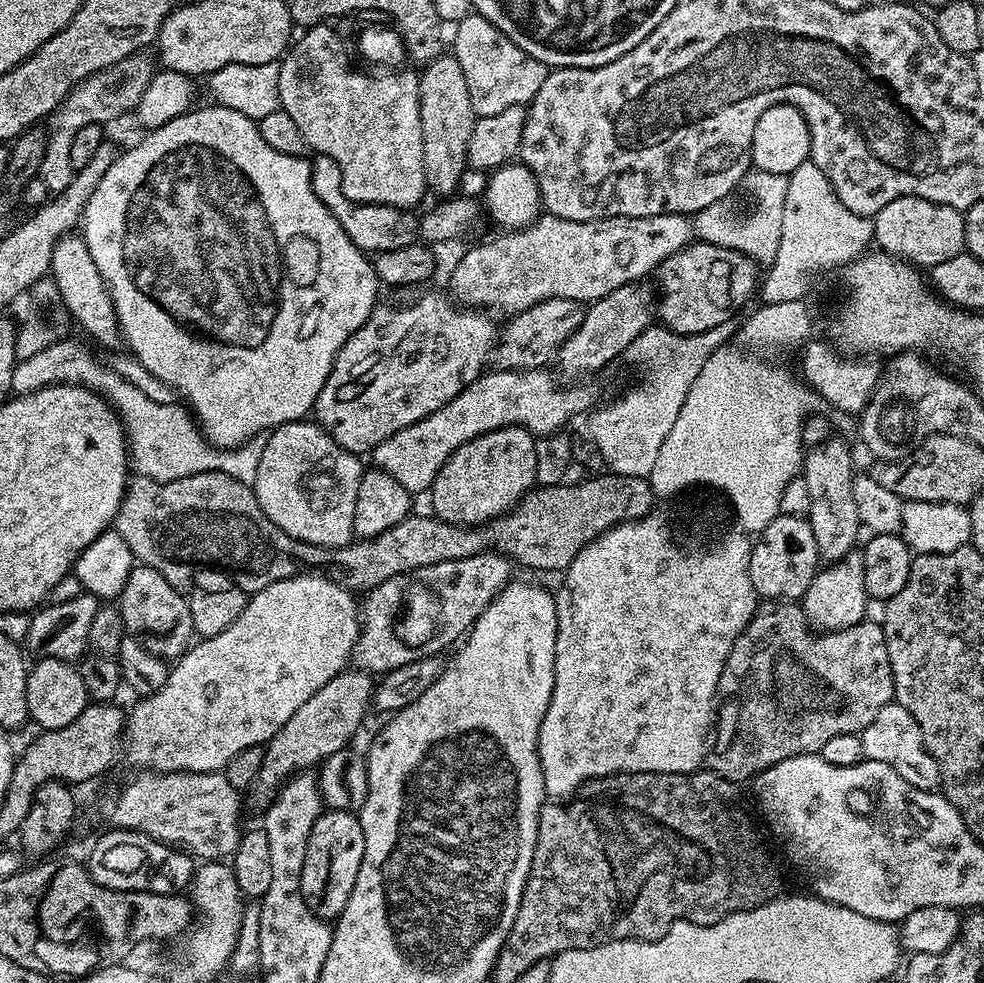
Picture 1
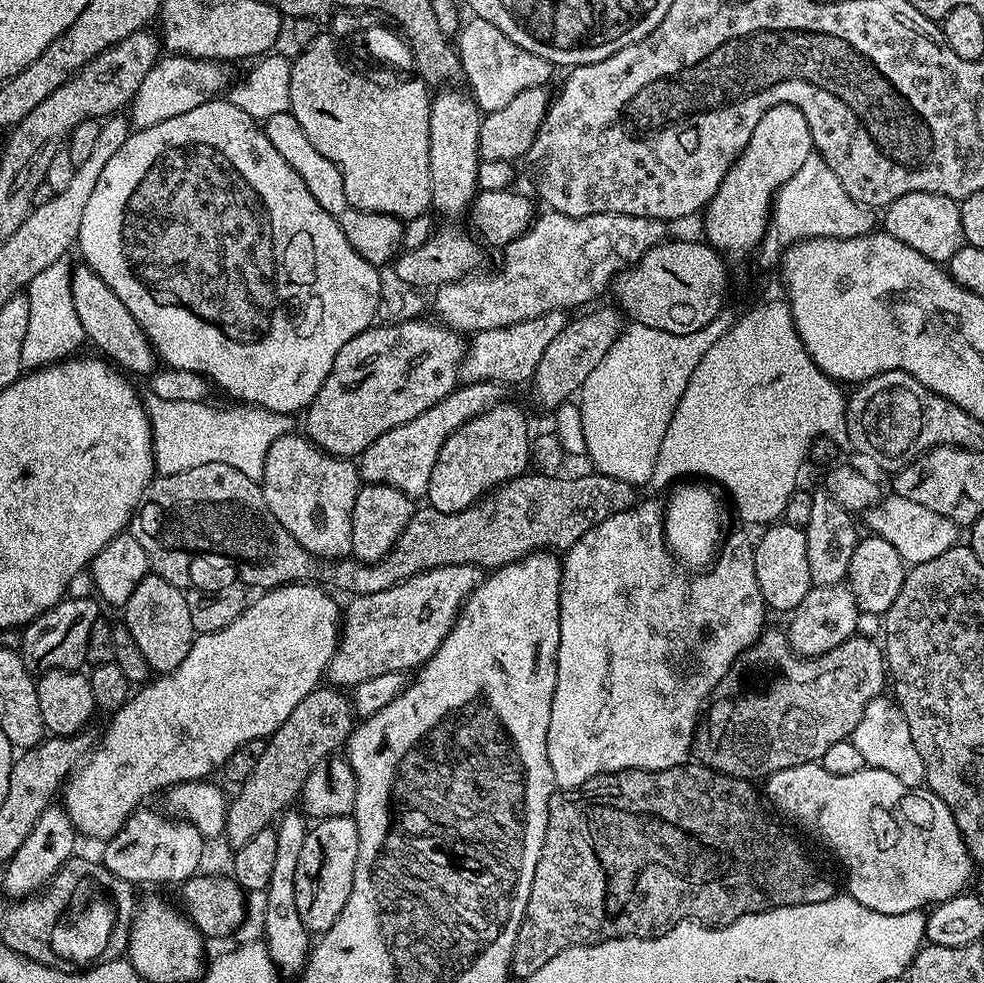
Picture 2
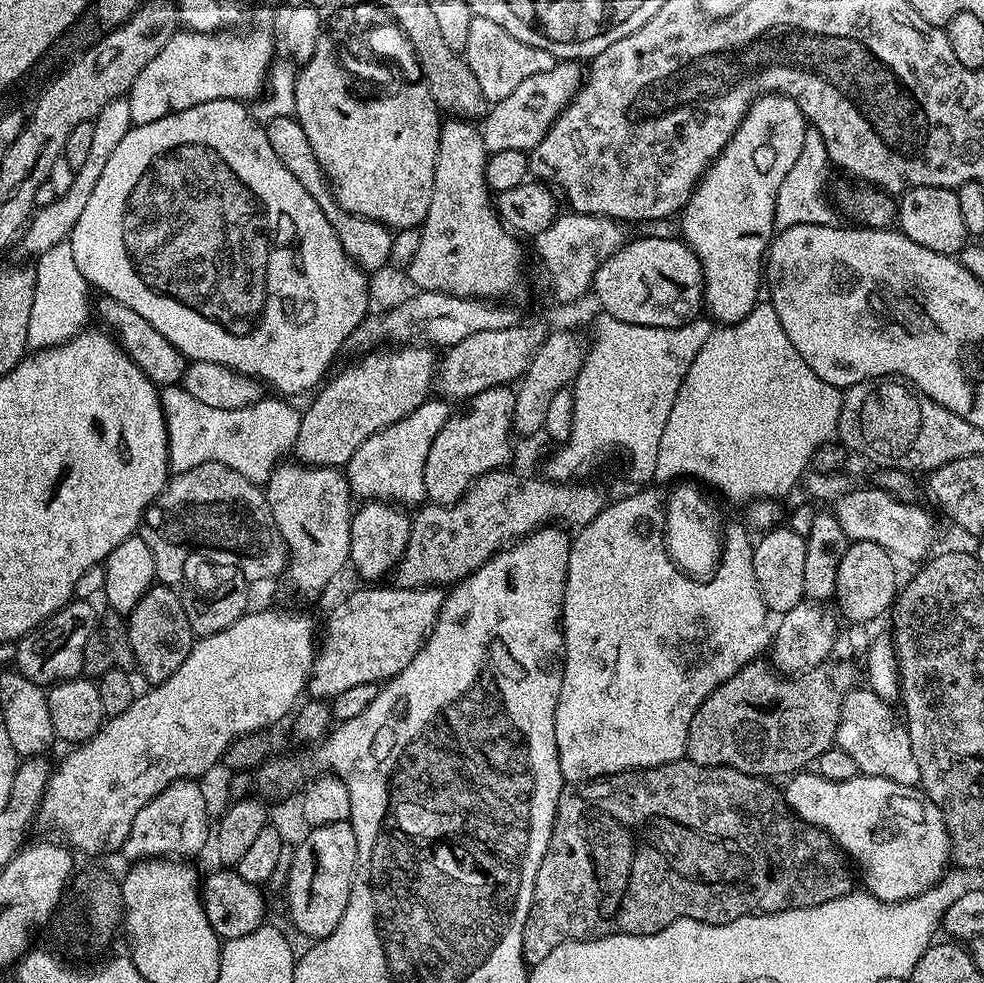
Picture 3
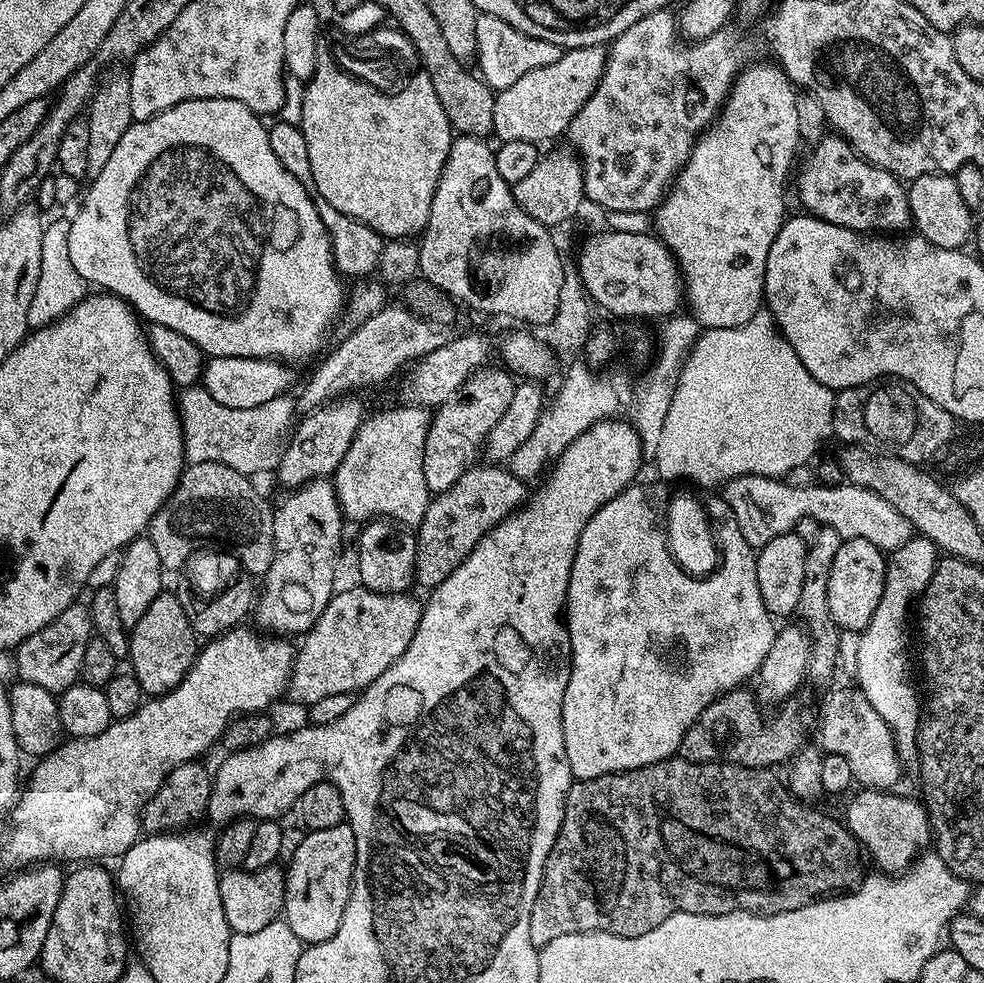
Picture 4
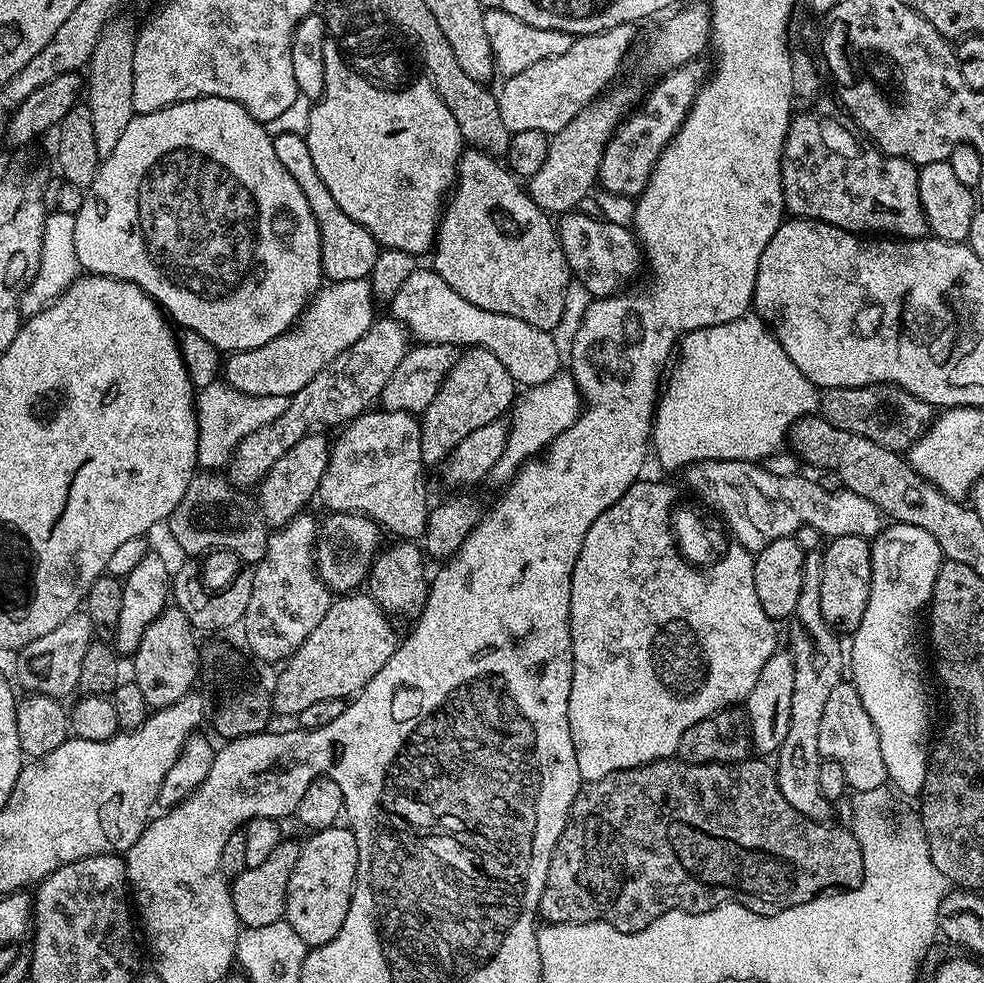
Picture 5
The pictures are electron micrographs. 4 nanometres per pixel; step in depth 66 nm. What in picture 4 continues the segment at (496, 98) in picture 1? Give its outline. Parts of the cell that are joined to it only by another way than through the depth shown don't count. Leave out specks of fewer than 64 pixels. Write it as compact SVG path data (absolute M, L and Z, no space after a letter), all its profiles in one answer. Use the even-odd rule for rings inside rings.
M481 12L477 15L474 64L480 79L496 92L514 86L514 82L518 82L522 74L530 74L530 70L538 70L542 66L550 66L550 62L558 62L561 51L554 42L546 42L542 38L522 34L522 30L514 30L510 22L502 22L502 18L494 18L494 14Z

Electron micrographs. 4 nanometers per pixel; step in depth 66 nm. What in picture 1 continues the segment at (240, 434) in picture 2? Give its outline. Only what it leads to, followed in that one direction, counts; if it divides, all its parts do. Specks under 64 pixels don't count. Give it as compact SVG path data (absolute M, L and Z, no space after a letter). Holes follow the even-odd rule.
M57 339L56 343L38 354L33 354L31 358L17 360L12 392L17 396L25 396L52 384L70 383L99 390L104 399L115 408L120 423L124 426L124 434L128 437L131 467L139 475L165 484L171 480L186 478L190 474L224 472L249 486L254 482L258 458L262 458L264 449L263 439L253 438L247 444L241 444L239 448L231 450L212 447L200 431L195 415L183 403L163 405L152 402L138 387L124 381L112 370L104 372L103 366L92 360L90 353L76 352L76 344L72 340Z

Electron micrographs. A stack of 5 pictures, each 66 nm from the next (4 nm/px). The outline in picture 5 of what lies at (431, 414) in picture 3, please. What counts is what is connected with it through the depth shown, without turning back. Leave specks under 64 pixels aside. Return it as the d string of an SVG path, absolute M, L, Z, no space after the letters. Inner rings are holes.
M376 411L363 412L343 425L339 433L341 436L334 440L328 453L328 465L326 474L322 474L318 500L328 507L329 513L358 512L361 516L369 516L381 527L388 526L395 537L416 542L428 531L430 511L428 488L424 485L426 465L422 458L420 420L410 412Z

